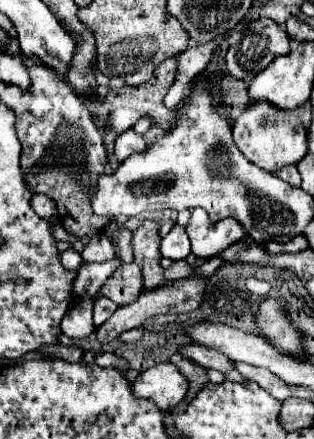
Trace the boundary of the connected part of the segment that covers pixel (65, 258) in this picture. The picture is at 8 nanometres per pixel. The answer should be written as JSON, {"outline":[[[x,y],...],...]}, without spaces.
{"outline":[[[66,249],[60,259],[62,259],[62,267],[66,271],[76,271],[80,267],[80,263],[82,263],[82,257],[76,251],[72,251],[72,249]]]}

